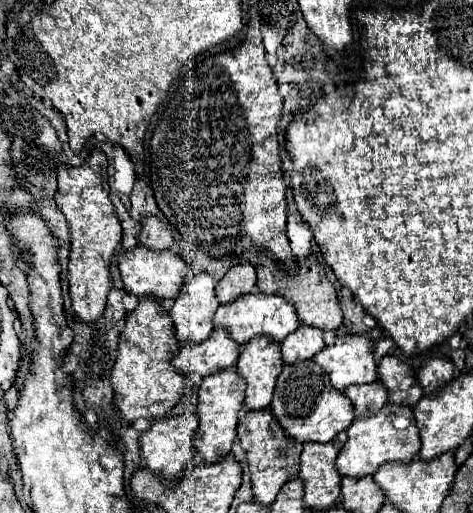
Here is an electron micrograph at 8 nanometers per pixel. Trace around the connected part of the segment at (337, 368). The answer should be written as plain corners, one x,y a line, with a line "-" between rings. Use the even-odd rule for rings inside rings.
338,333
336,341
316,353
314,361
326,369
332,385
340,391
354,383
374,383
378,379
370,333

